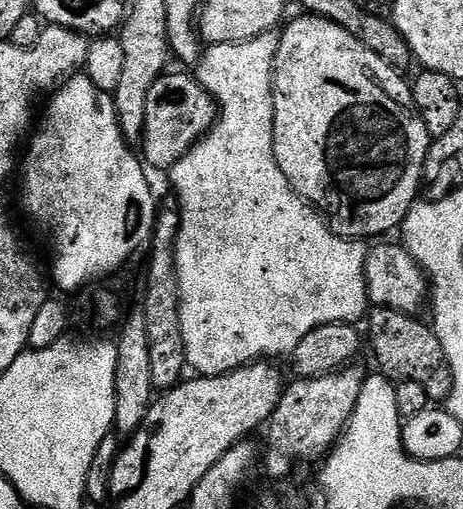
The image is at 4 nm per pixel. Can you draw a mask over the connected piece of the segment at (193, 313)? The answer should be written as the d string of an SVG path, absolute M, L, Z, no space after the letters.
M272 32L262 34L248 42L226 42L220 46L208 45L204 49L203 57L197 63L197 77L199 83L215 98L218 114L211 131L191 149L183 159L171 167L169 177L175 185L175 194L179 197L177 209L179 212L179 239L175 242L175 263L179 277L179 307L181 308L181 336L185 340L185 356L188 367L196 375L204 378L219 378L233 370L240 370L260 360L279 360L284 356L295 353L297 344L313 332L313 328L321 328L325 324L345 322L358 323L358 318L368 313L367 285L365 284L365 260L368 247L362 241L342 238L331 231L326 218L304 200L289 184L285 172L275 159L273 152L273 92L271 91L271 77L275 74L275 53L279 47L279 34Z

